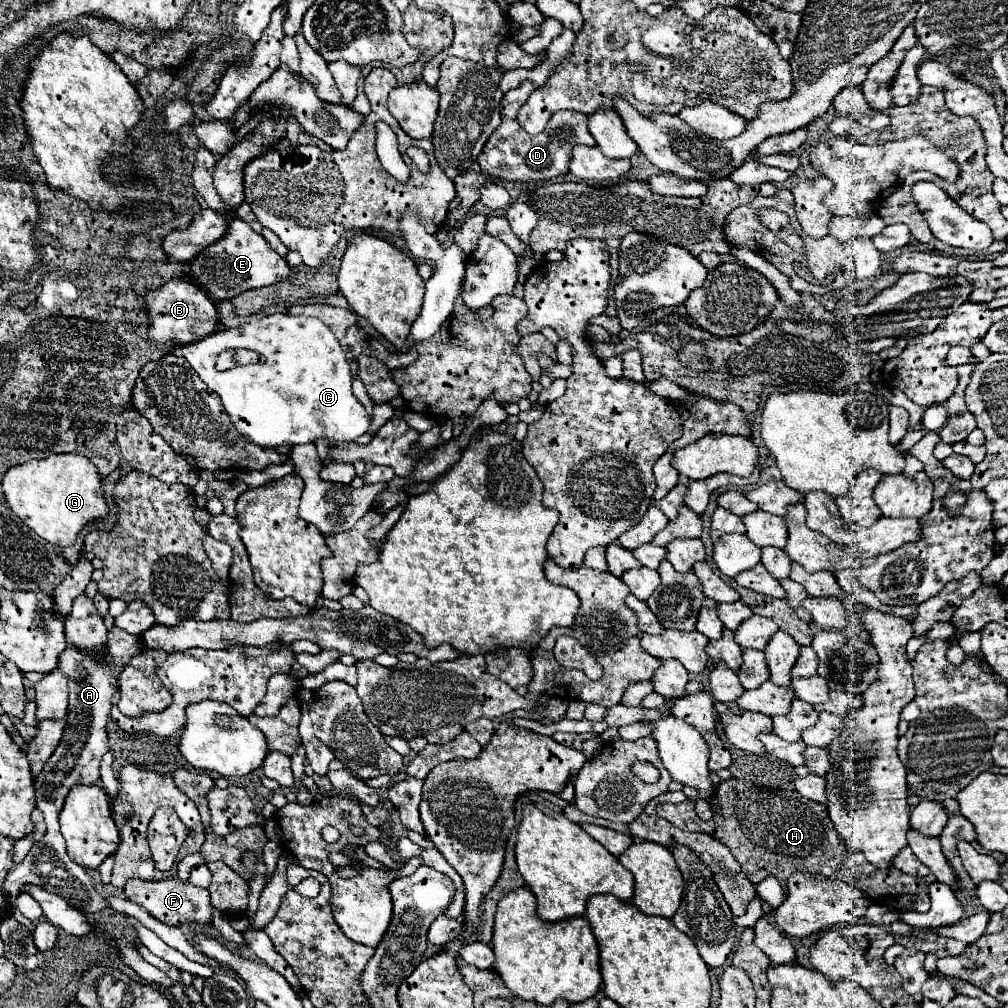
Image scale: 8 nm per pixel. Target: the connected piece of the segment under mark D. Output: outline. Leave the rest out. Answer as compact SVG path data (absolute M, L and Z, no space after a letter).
M523 81L517 89L507 91L505 97L501 99L503 123L491 133L481 155L477 157L483 173L487 173L493 179L515 181L515 183L551 181L569 173L567 167L575 145L595 145L595 139L587 129L587 115L579 111L559 111L549 119L549 125L543 129L543 133L527 135L517 121L517 113L533 89L537 89L535 83Z

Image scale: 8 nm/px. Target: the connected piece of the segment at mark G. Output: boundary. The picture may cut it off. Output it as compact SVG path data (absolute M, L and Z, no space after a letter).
M61 453L9 467L3 477L3 493L9 509L53 545L73 545L85 523L107 515L97 467L79 453Z

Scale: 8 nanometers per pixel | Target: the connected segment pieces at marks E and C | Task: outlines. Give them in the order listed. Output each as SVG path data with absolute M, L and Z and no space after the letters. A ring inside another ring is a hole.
M237 217L229 221L225 235L219 241L205 247L199 255L195 255L189 261L189 265L197 283L217 301L231 301L243 291L273 285L275 281L281 281L291 273L291 267L285 263L281 255L277 255L269 247L263 235L255 233L245 221Z
M273 313L263 315L257 321L245 323L243 329L223 329L199 343L191 343L179 349L187 363L197 371L197 375L207 383L211 391L215 391L225 411L229 413L235 429L247 437L251 443L267 443L269 447L279 445L297 445L297 443L313 443L323 437L327 441L351 441L359 435L367 433L371 427L371 415L365 407L355 399L351 391L351 371L345 359L345 351L341 343L335 339L333 331L315 317L305 315L289 315L289 313ZM225 349L251 349L265 357L261 367L237 367L231 371L217 371L215 359Z

